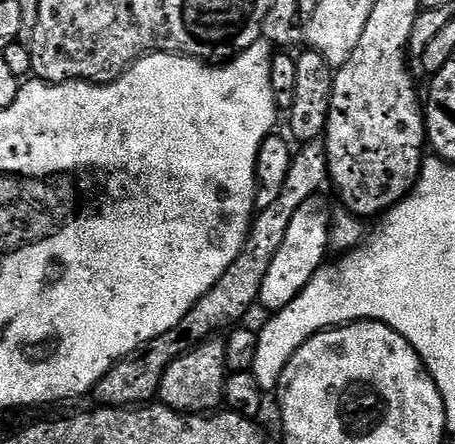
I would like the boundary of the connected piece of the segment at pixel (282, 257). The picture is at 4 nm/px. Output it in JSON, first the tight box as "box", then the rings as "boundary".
{"box":[259,194,333,313],"boundary":[[[315,194],[312,199],[305,201],[301,209],[289,224],[285,233],[285,242],[277,249],[277,257],[273,257],[273,265],[269,265],[269,273],[265,273],[265,285],[261,285],[259,303],[268,307],[268,312],[274,313],[284,309],[307,285],[327,258],[331,247],[331,224],[333,210],[323,200],[322,194]]]}

